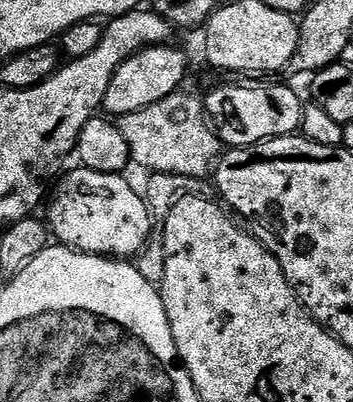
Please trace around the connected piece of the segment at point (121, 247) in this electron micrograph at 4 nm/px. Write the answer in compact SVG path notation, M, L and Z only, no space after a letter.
M81 166L75 169L75 172L67 171L57 181L58 189L56 184L49 201L48 227L53 239L59 245L86 252L89 256L137 257L151 239L152 217L143 193L139 189L137 192L125 180L125 175L104 174Z

